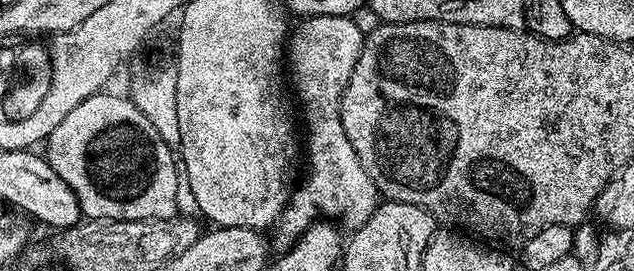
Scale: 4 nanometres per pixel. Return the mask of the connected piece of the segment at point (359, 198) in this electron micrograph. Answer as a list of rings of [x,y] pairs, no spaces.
[[[316,16],[302,18],[302,27],[291,33],[288,38],[288,74],[294,77],[294,86],[298,89],[298,102],[302,105],[302,114],[306,117],[306,154],[310,157],[310,171],[302,183],[297,183],[291,193],[288,205],[272,227],[274,242],[279,251],[285,252],[302,237],[303,232],[315,222],[333,220],[335,223],[347,226],[347,231],[353,232],[362,226],[372,216],[372,212],[380,205],[380,195],[376,184],[364,172],[364,164],[356,156],[348,136],[344,132],[344,124],[340,120],[339,108],[342,106],[342,93],[352,76],[352,68],[356,68],[356,60],[362,51],[364,30],[354,23],[353,17]]]

